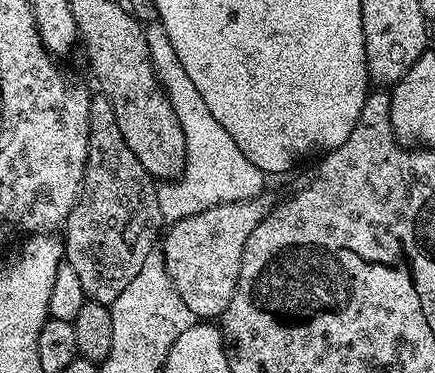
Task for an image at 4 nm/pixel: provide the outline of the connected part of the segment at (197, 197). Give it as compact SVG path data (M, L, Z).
M147 24L145 30L154 74L166 98L172 103L172 111L176 111L176 119L180 119L180 127L184 127L186 140L186 165L182 168L182 176L163 184L158 190L163 218L173 223L213 205L250 201L254 197L263 196L265 189L262 188L268 181L267 174L262 173L256 163L248 163L244 151L232 143L232 135L228 135L228 131L216 123L212 111L208 111L204 99L200 99L196 83L188 79L180 59L176 59L176 51L172 51L172 43L162 24Z

